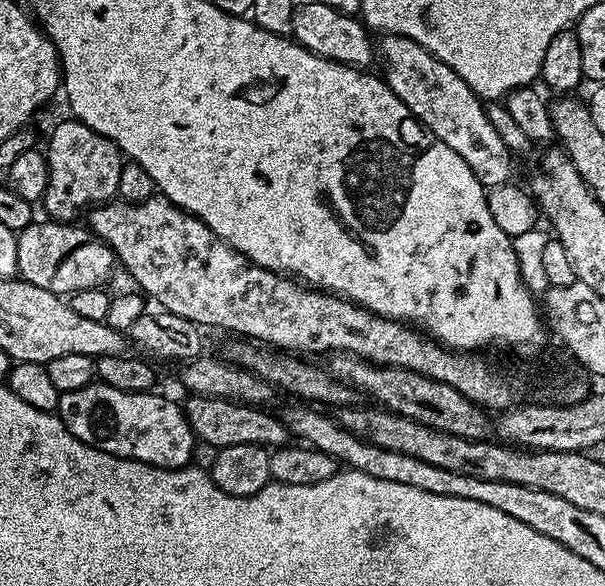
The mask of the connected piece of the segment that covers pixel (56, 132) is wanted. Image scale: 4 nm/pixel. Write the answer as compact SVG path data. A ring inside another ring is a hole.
M67 120L54 125L49 135L49 184L45 187L43 204L50 220L58 223L73 223L76 215L110 202L121 187L121 163L123 156L107 137L95 133L79 120Z

